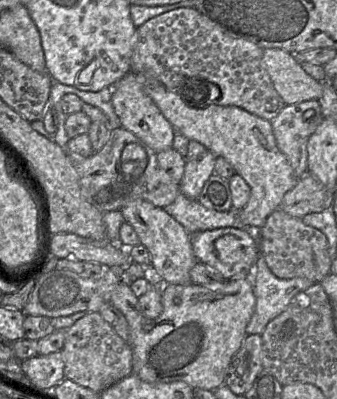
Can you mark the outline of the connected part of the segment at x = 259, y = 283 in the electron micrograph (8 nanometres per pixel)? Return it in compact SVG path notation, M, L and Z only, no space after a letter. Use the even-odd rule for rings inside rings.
M259 254L252 273L252 284L256 298L253 315L246 326L246 334L261 335L266 325L289 305L299 292L315 283L306 278L279 279Z

